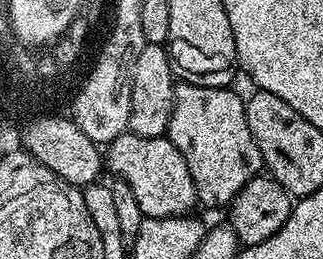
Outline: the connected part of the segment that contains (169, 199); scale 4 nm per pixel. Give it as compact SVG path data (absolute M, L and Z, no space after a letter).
M129 133L116 137L105 148L104 167L111 171L111 176L128 181L145 218L185 215L193 212L198 203L198 190L192 173L188 173L188 161L180 157L180 149L168 137L157 139Z

